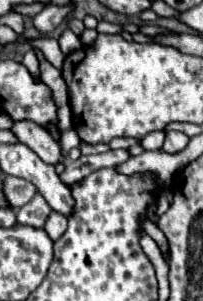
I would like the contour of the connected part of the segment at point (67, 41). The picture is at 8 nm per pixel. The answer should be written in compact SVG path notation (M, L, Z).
M65 30L59 38L59 46L63 48L63 54L71 54L75 48L81 48L81 42L71 30Z

